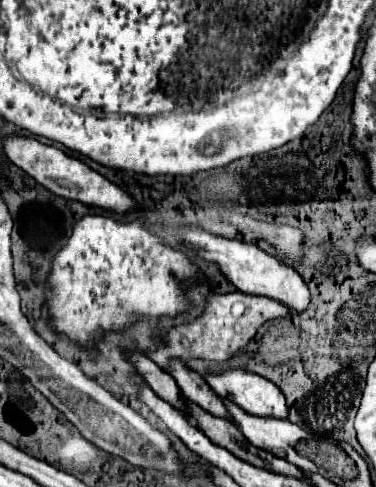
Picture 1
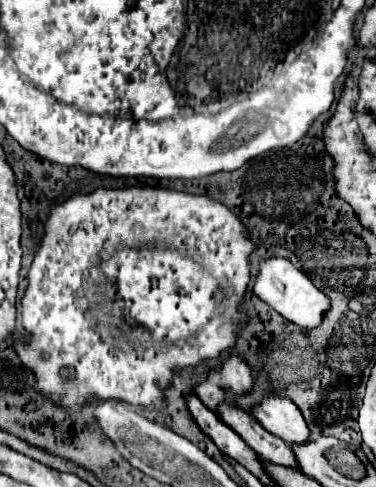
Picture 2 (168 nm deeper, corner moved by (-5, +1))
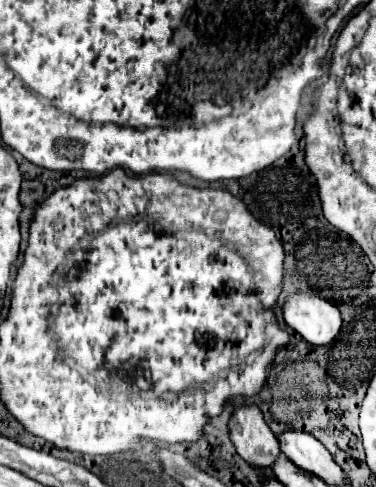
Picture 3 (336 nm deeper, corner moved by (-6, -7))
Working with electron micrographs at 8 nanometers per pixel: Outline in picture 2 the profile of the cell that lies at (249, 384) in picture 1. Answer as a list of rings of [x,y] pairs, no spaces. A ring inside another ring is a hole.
[[[265,396],[261,404],[253,410],[253,416],[265,430],[283,438],[287,444],[303,444],[311,440],[305,418],[287,396]]]

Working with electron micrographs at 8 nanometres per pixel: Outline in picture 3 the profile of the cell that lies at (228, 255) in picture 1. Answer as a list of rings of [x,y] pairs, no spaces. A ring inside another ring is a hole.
[[[306,292],[288,294],[282,304],[282,318],[306,342],[316,346],[330,344],[342,326],[340,310],[332,302]]]

